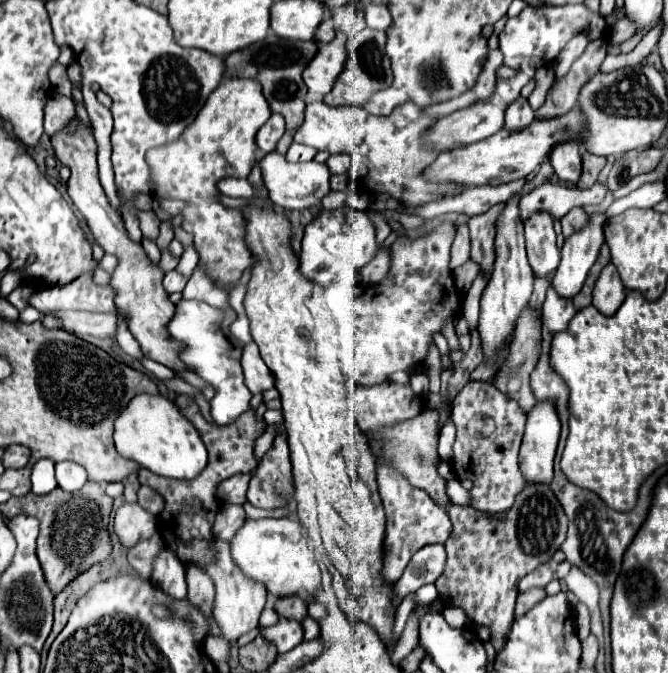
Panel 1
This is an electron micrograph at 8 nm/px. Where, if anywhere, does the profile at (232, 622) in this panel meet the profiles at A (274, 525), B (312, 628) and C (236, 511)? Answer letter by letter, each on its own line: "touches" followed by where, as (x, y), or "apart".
A: touches (245, 574)
B: apart
C: touches (222, 540)

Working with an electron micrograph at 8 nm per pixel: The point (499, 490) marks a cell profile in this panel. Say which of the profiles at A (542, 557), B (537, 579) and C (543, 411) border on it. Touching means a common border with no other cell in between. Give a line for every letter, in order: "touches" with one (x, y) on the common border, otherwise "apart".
A: touches (502, 513)
B: apart
C: touches (519, 450)

